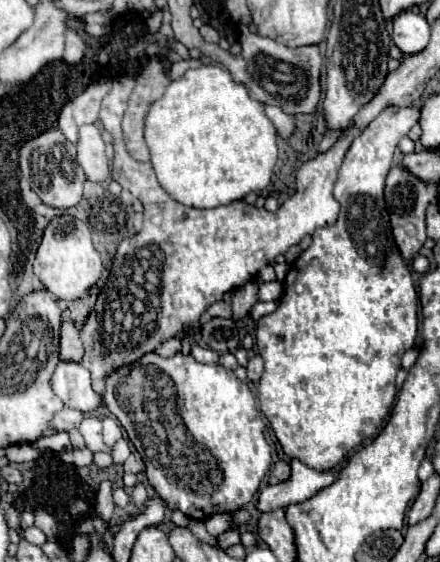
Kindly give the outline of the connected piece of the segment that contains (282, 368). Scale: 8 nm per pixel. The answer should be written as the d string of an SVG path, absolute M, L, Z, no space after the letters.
M409 106L409 108L387 108L383 110L361 134L359 138L353 140L349 152L345 154L345 160L341 164L339 170L339 180L335 184L335 200L341 204L341 212L339 212L339 220L329 226L329 228L321 228L313 232L313 242L311 246L301 252L301 256L295 260L295 264L291 264L291 272L287 272L285 282L283 282L283 294L281 294L281 302L279 308L261 318L257 322L257 348L259 348L259 356L265 360L265 372L261 376L259 382L259 392L257 398L261 402L261 410L267 416L267 420L271 422L271 428L283 448L283 452L293 460L301 460L305 466L317 470L317 472L325 472L331 470L335 466L339 466L353 448L357 448L359 444L363 444L363 440L371 438L377 434L379 426L383 424L385 416L389 414L397 388L395 388L395 376L401 368L401 356L405 354L405 350L409 350L415 344L417 338L417 290L411 278L411 272L405 264L405 260L401 258L399 250L395 250L395 238L391 232L391 222L389 222L389 214L385 214L385 202L383 202L383 188L385 188L385 176L391 168L393 162L393 152L399 144L399 140L403 136L407 136L407 132L413 128L413 124L419 122L419 108L417 106Z

